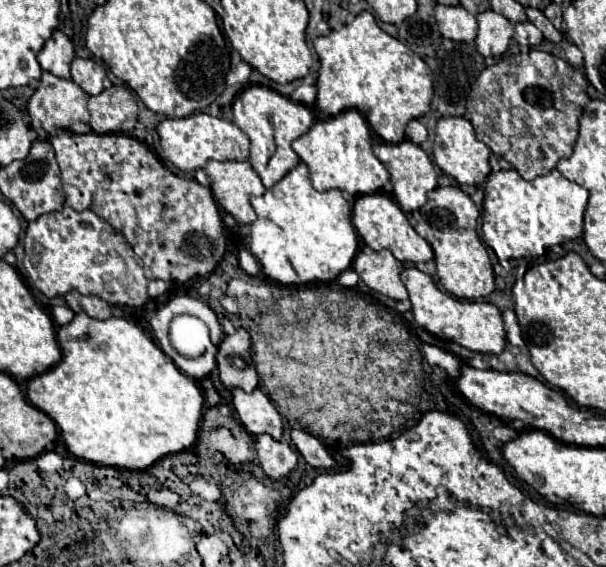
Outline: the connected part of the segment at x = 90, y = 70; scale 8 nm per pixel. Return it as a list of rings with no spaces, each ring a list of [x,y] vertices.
[[[80,59],[72,61],[72,81],[78,83],[88,95],[98,95],[104,89],[106,69],[94,59]]]

